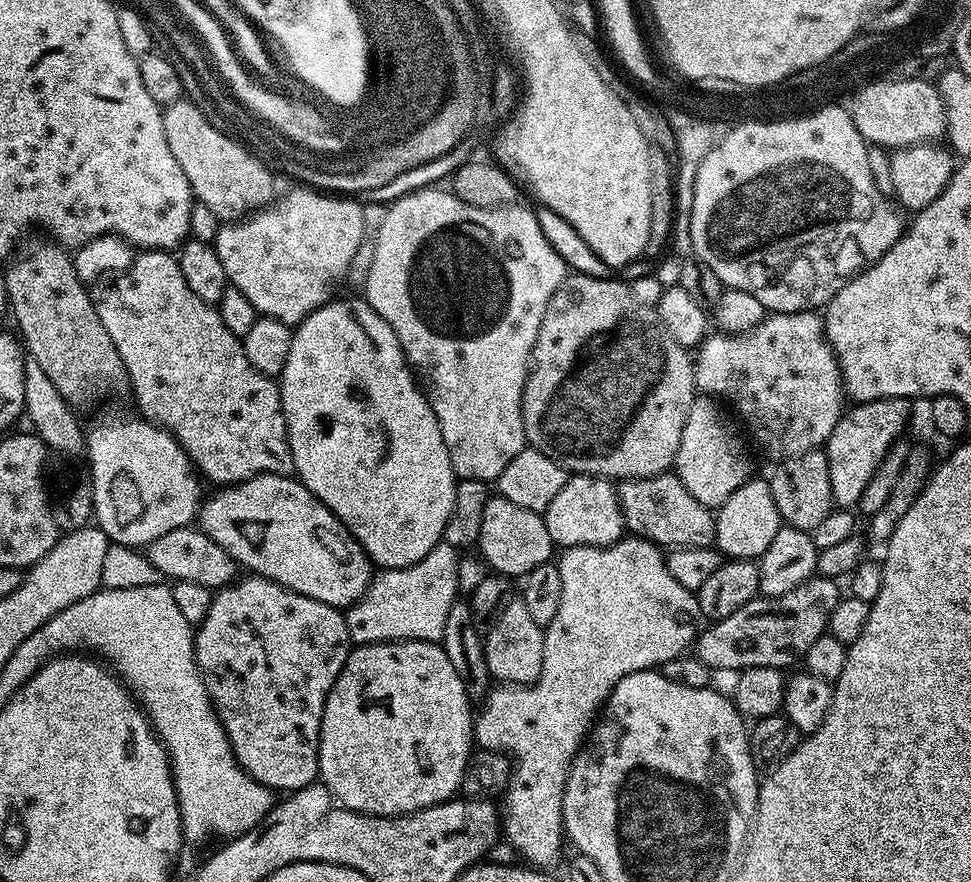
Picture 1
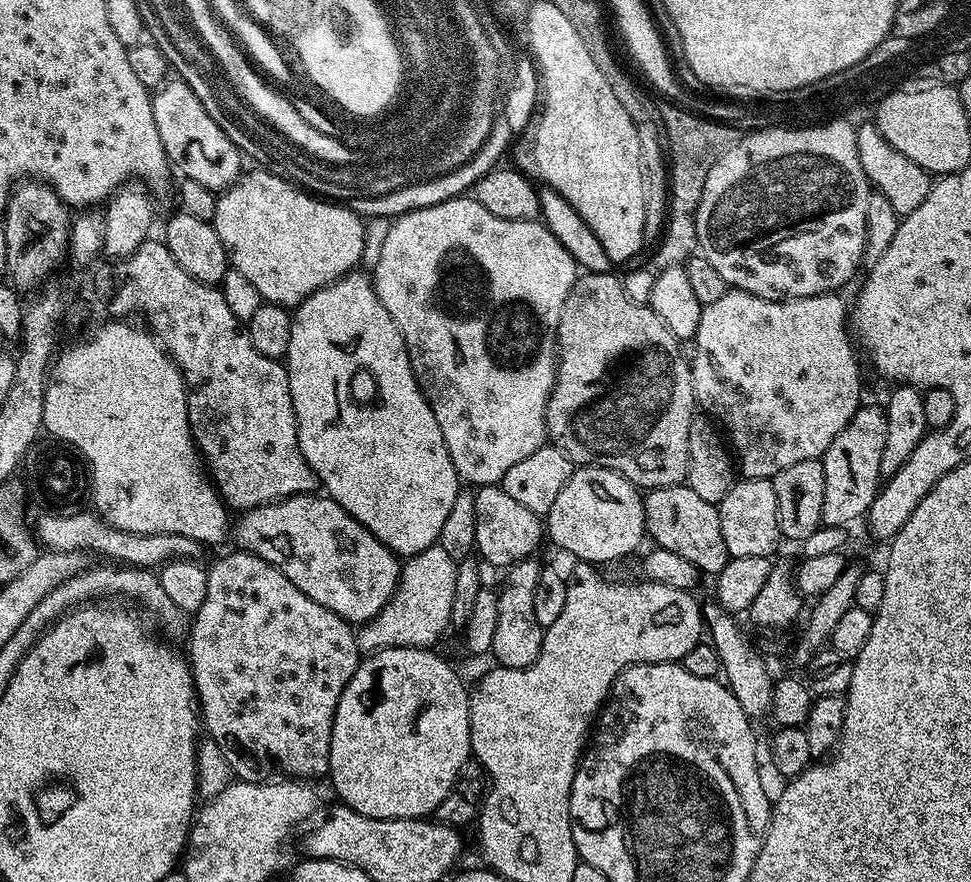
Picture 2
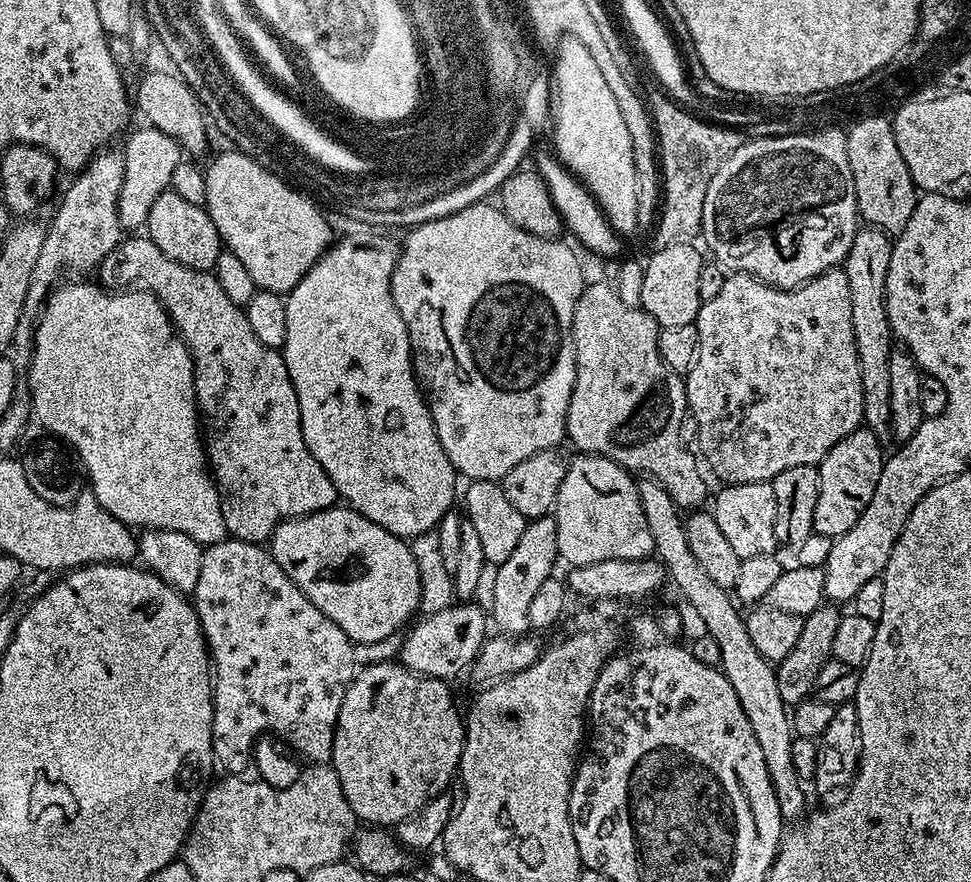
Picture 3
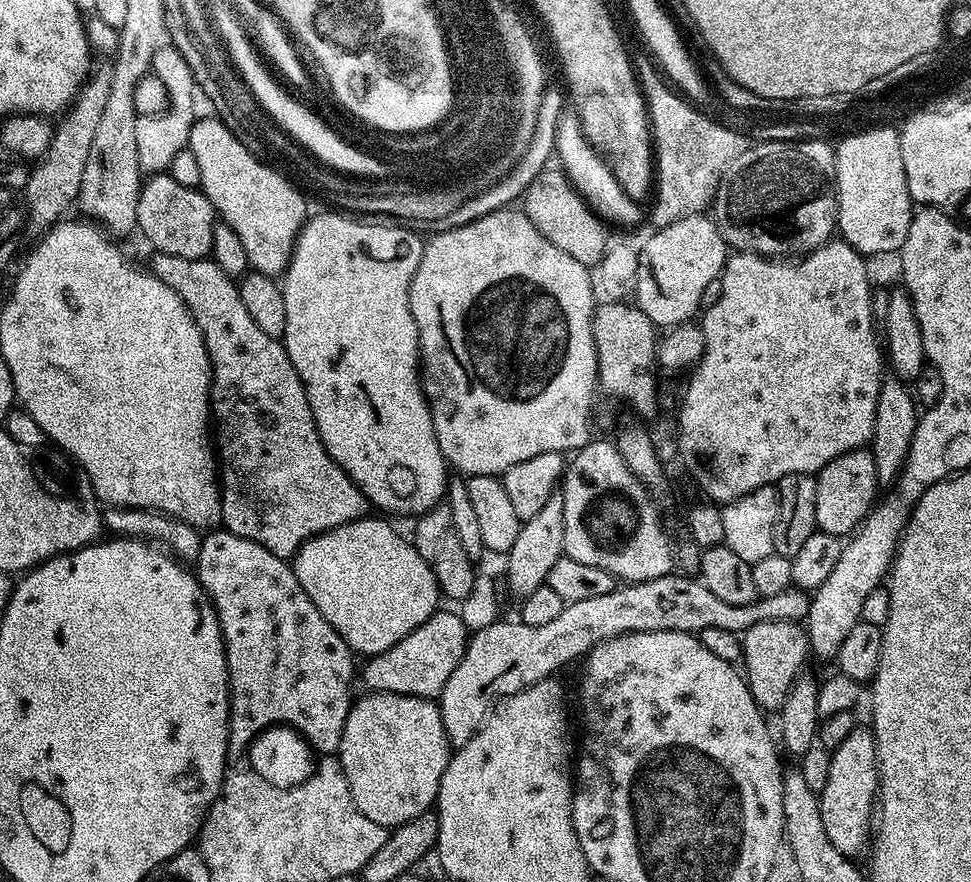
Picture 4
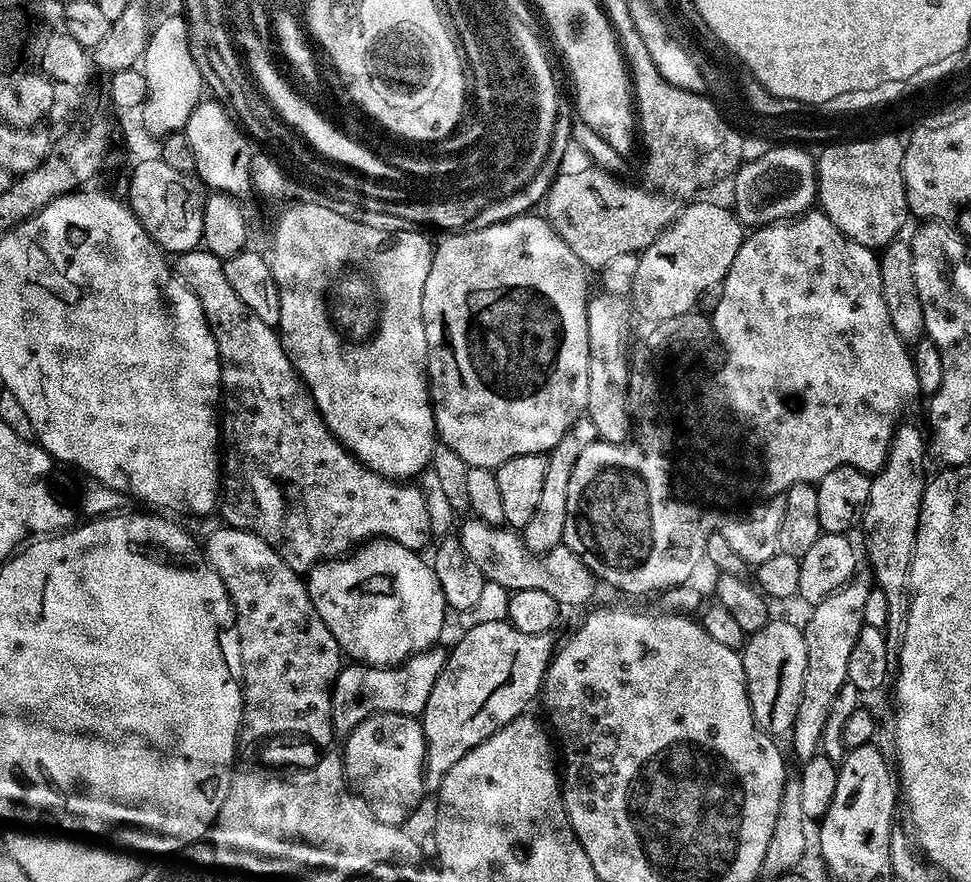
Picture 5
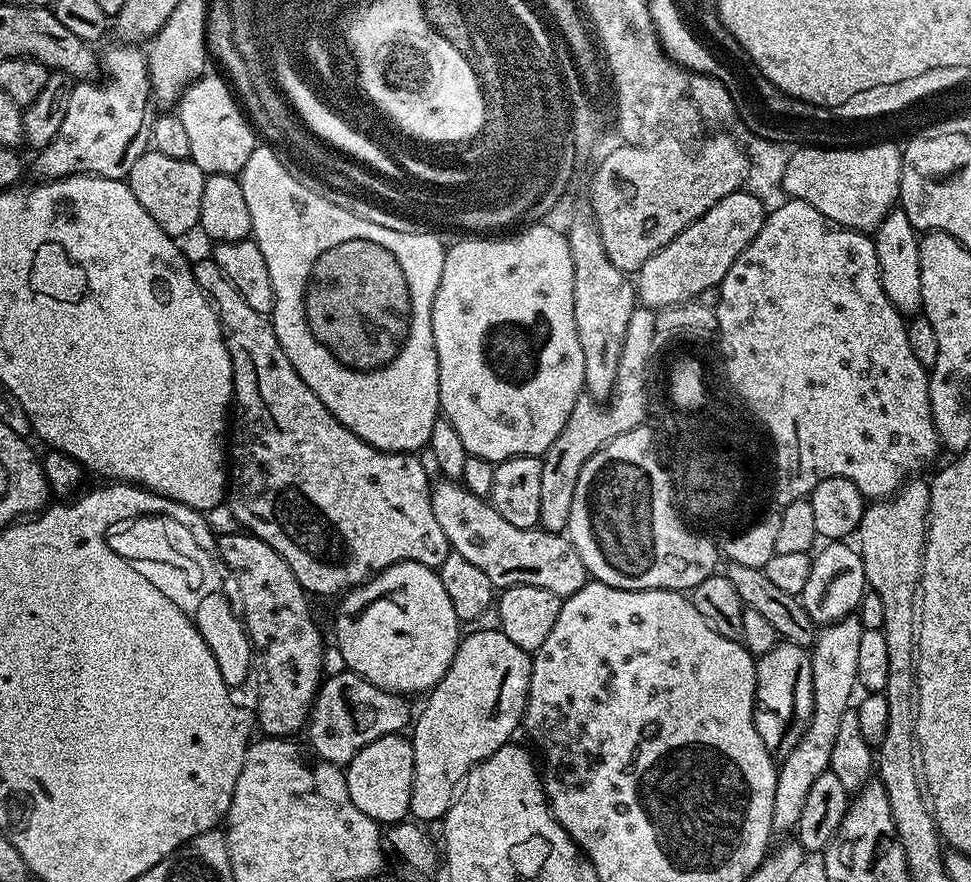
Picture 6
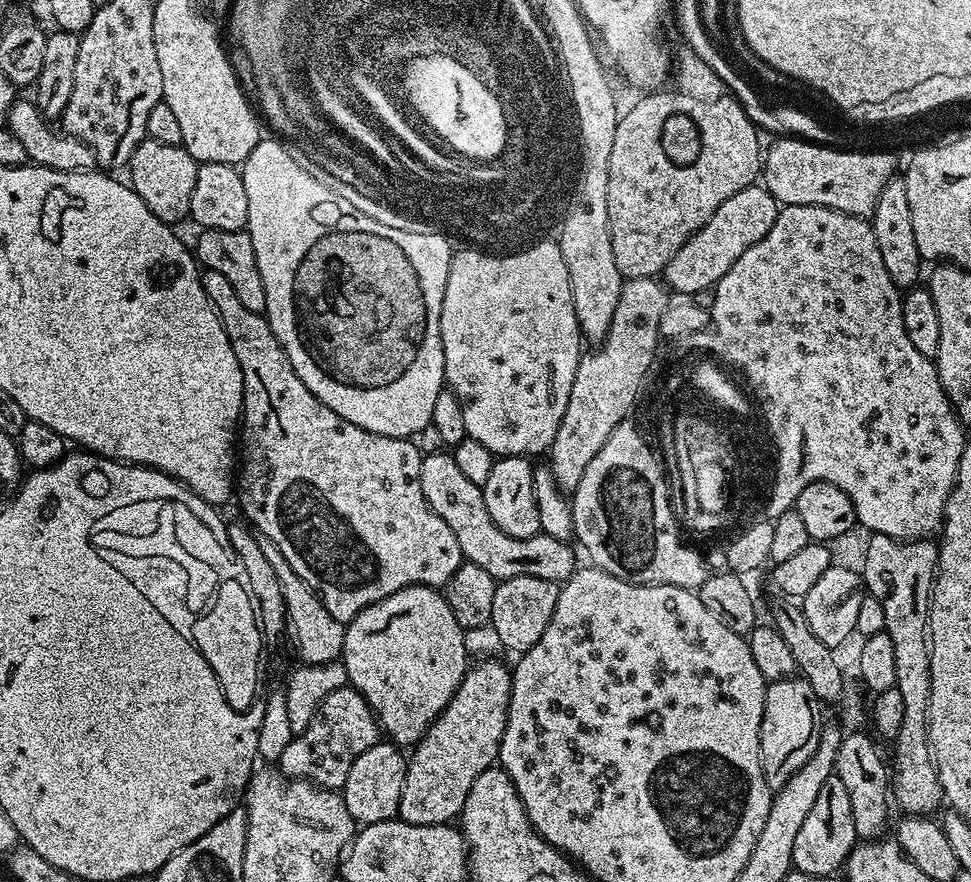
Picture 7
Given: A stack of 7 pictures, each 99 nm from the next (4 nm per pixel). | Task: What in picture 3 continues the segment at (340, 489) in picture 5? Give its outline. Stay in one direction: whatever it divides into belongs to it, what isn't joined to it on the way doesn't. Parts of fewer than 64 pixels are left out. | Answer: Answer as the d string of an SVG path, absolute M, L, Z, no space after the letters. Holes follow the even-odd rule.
M147 235L129 236L132 236L129 240L128 237L121 239L112 260L118 264L129 264L138 277L144 278L143 287L158 297L192 356L202 439L229 537L263 545L271 541L272 532L284 520L294 520L333 507L338 500L336 487L334 482L330 482L326 470L318 466L318 458L310 454L306 438L302 438L298 394L294 390L294 382L290 382L283 355L277 349L258 342L254 329L250 327L247 311L241 305L230 302L212 272L194 270L190 266L182 266L182 262L174 262L174 258L166 258L166 254L162 254Z

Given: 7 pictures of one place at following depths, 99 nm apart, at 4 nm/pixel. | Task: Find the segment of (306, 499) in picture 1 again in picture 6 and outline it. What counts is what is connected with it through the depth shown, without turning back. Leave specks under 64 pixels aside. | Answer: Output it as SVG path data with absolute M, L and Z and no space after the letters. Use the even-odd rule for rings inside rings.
M403 560L372 576L365 584L349 589L339 597L338 603L340 605L336 608L336 648L340 651L341 658L344 659L343 667L347 671L358 674L363 680L368 680L374 686L378 686L387 692L397 694L421 692L421 694L424 694L444 677L446 670L450 670L450 662L454 662L456 648L460 645L462 639L462 621L454 614L454 606L450 602L450 597L446 595L446 589L442 587L440 573L437 569L427 568L424 564L419 564L413 560Z

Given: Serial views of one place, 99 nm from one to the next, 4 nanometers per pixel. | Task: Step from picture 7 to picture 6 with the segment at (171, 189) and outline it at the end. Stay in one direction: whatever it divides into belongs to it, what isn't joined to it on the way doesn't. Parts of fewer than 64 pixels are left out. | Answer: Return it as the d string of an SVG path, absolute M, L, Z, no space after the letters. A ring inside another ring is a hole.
M149 150L140 155L134 166L130 166L126 183L134 198L138 198L142 206L146 206L146 214L150 214L150 218L154 218L154 222L158 222L158 226L162 226L166 234L184 238L191 228L199 225L205 175L191 158L166 158L166 154Z

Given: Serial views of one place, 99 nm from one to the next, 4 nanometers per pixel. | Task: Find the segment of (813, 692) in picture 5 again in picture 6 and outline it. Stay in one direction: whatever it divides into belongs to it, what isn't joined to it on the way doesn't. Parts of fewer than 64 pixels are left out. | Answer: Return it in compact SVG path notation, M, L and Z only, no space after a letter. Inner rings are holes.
M851 614L836 623L823 625L817 631L816 642L810 649L812 658L812 681L814 682L814 706L812 717L798 746L790 750L778 764L776 785L774 786L774 814L772 831L791 833L800 820L806 794L810 794L810 785L818 779L818 774L829 771L830 754L834 751L834 741L838 734L838 725L842 714L853 703L852 691L857 691L858 642L862 639L864 625L859 615Z

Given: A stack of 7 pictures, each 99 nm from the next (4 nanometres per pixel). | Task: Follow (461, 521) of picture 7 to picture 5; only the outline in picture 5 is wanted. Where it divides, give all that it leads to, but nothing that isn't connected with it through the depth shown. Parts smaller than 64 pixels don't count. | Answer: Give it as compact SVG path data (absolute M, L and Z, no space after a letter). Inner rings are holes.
M468 518L461 528L458 528L458 535L462 542L462 550L470 554L470 559L482 570L485 580L498 582L498 586L506 586L509 592L518 590L546 590L550 598L554 598L565 609L580 608L596 592L598 581L596 576L570 550L567 544L559 544L549 552L529 552L524 547L524 537L519 531L507 526L487 524L475 518Z

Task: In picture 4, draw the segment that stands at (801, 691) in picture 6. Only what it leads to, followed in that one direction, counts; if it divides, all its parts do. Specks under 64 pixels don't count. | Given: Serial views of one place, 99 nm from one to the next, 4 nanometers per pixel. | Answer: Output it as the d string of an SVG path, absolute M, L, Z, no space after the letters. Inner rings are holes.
M794 620L758 622L742 634L742 668L756 705L765 713L775 713L786 702L790 686L801 675L804 659L809 659L808 633L803 623Z

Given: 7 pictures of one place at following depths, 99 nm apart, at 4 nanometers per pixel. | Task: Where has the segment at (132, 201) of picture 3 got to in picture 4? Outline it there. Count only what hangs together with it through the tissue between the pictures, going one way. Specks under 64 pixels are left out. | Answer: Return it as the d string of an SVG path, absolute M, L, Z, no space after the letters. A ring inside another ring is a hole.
M165 46L154 54L152 72L162 78L162 86L166 90L169 102L167 108L157 116L137 116L134 122L134 143L138 146L138 162L144 174L167 173L170 162L174 162L174 154L178 154L188 146L190 130L198 119L196 100L198 89L186 58L178 54L178 50Z

